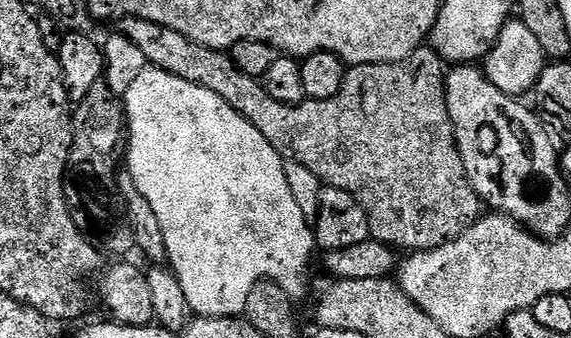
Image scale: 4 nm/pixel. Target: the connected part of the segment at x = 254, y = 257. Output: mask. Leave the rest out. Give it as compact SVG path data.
M152 68L139 72L135 84L131 84L131 88L123 95L123 105L127 119L127 151L129 150L127 171L134 178L138 192L158 217L166 240L168 265L179 280L179 284L183 284L183 294L187 297L190 311L194 315L205 318L232 318L244 315L247 296L257 282L274 282L279 284L279 288L290 292L308 288L309 261L313 258L313 250L315 251L314 227L310 219L303 216L299 204L295 204L294 198L291 197L291 187L287 184L285 162L281 155L275 152L275 148L271 148L271 144L267 144L267 140L263 140L263 136L259 136L259 132L250 122L243 120L243 116L239 116L239 112L235 112L231 104L219 100L215 92L199 84L187 84L187 80L179 80L179 76L171 76L167 72Z

